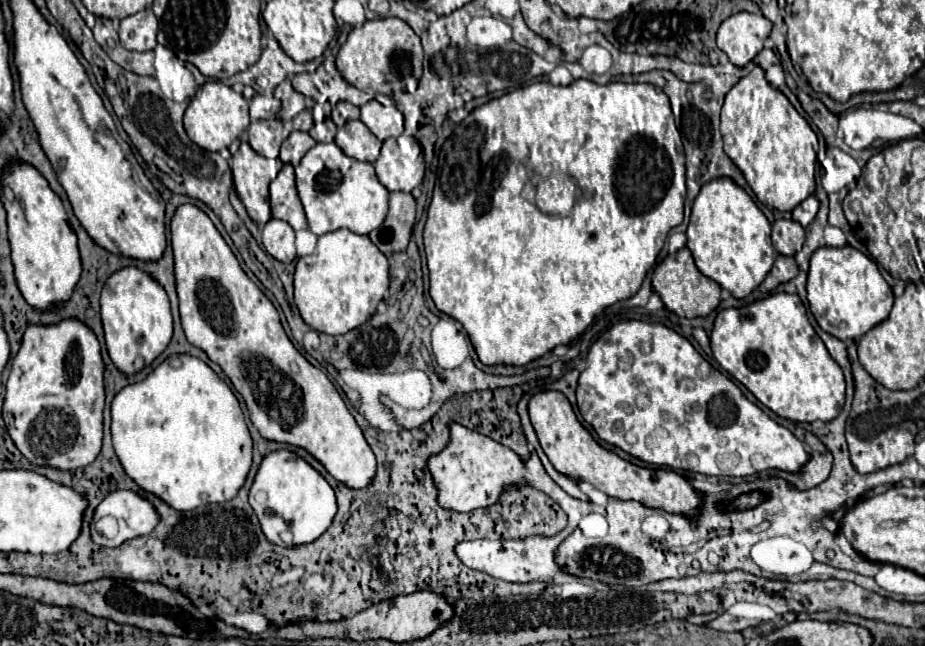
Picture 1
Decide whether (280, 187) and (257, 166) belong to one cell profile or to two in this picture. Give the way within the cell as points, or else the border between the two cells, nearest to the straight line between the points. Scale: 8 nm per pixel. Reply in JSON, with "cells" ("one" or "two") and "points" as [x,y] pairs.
{"cells":"two","points":[[273,218],[272,207],[270,207],[269,202],[270,183],[278,177],[278,173],[280,173],[280,169],[282,169],[284,164]]}

